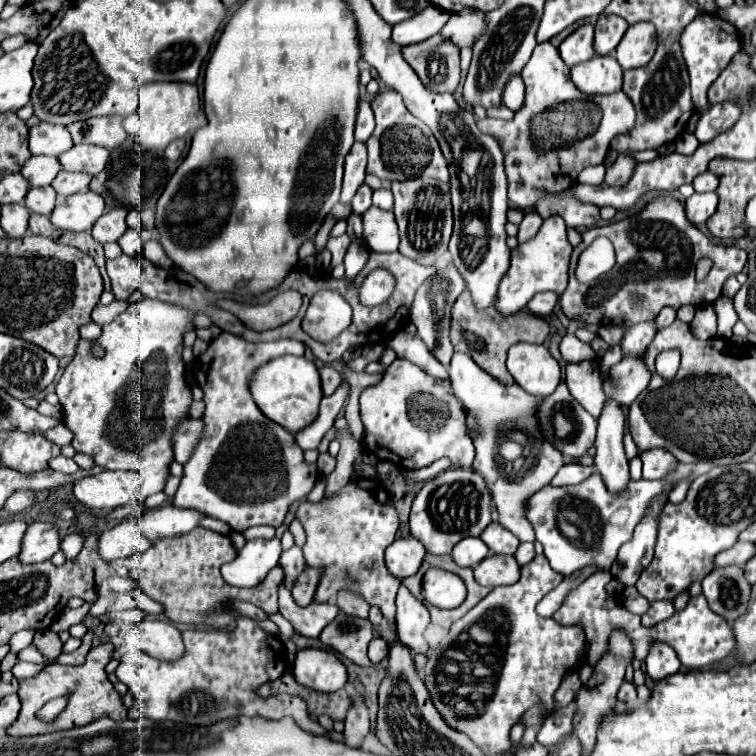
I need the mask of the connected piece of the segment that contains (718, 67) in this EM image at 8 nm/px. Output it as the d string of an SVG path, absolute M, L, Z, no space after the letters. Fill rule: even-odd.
M699 14L683 30L681 50L683 50L683 60L687 64L689 78L691 78L691 96L693 96L695 108L699 112L705 112L709 108L709 102L707 102L709 86L719 78L719 72L723 72L723 68L727 68L727 64L731 62L731 56L735 56L741 50L739 32L733 24L729 24L727 20L723 20L715 14Z

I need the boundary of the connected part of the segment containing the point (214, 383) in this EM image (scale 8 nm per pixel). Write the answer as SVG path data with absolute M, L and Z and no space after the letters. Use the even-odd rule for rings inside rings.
M223 332L217 340L211 342L209 350L197 360L201 362L201 388L205 392L205 436L195 448L191 460L185 464L185 474L181 478L181 486L173 496L173 504L179 508L195 508L211 518L217 518L231 526L235 532L245 532L251 526L273 526L279 528L285 520L289 506L297 500L303 500L319 480L317 466L311 466L303 458L303 450L295 444L293 436L279 428L279 424L271 422L263 412L259 412L251 392L249 378L259 364L267 364L267 360L283 354L303 356L305 346L297 340L277 340L277 342L247 342L235 334Z

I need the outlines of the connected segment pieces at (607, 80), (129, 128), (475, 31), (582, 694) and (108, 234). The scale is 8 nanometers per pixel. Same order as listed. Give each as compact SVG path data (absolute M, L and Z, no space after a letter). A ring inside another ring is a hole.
M595 56L583 64L575 64L575 68L571 68L571 80L589 96L613 94L621 90L623 70L613 56Z
M137 110L129 116L101 116L83 122L73 122L67 126L75 144L97 144L107 150L113 150L131 138L135 144L137 134Z
M465 8L451 16L441 34L447 40L455 42L459 48L463 48L463 46L473 46L475 40L483 34L483 30L485 30L483 12L475 8Z
M619 630L611 632L611 640L607 642L607 646L609 646L609 650L593 666L593 674L591 674L589 682L583 688L579 688L575 694L577 712L573 716L573 732L575 732L575 736L579 736L579 742L583 744L585 752L591 752L591 748L595 746L595 732L599 730L599 720L603 720L603 716L607 716L607 712L613 712L615 702L617 702L617 690L623 684L627 666L633 662L633 644L625 632L619 632Z
M109 208L95 224L93 224L93 238L101 244L107 242L117 242L125 230L127 230L127 222L125 222L127 210L125 208Z

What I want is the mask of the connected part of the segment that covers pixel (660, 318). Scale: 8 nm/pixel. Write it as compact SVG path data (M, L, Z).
M671 307L663 308L656 317L656 329L671 325L677 318L677 311Z

